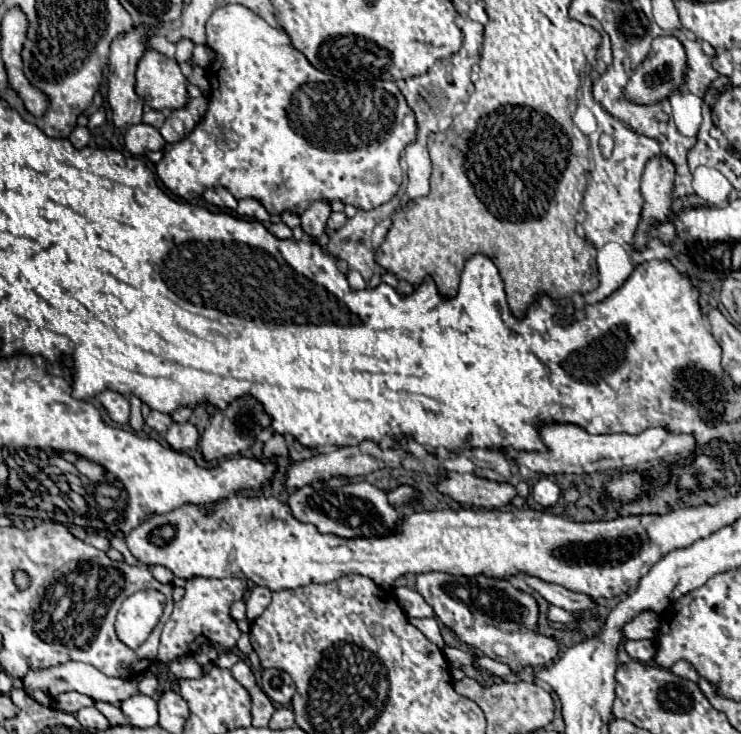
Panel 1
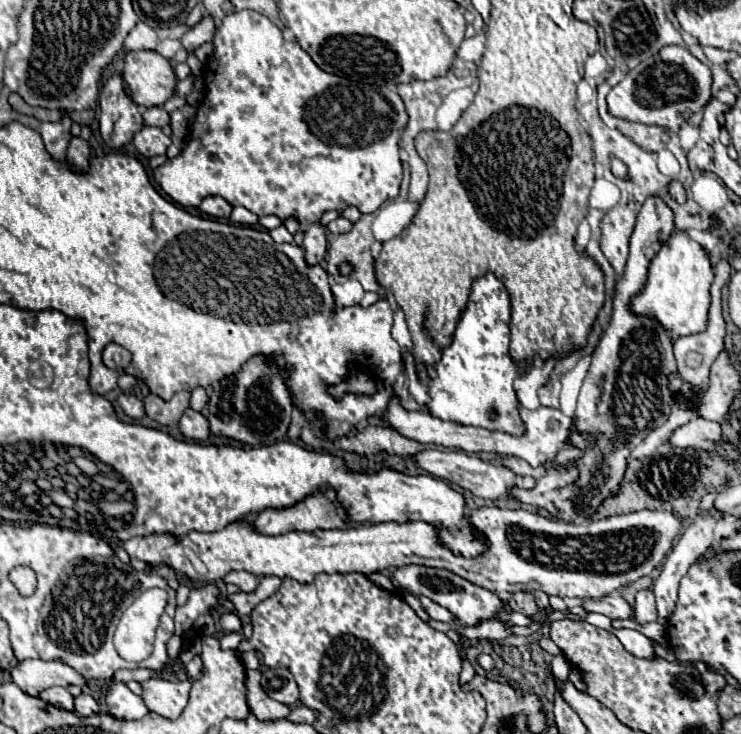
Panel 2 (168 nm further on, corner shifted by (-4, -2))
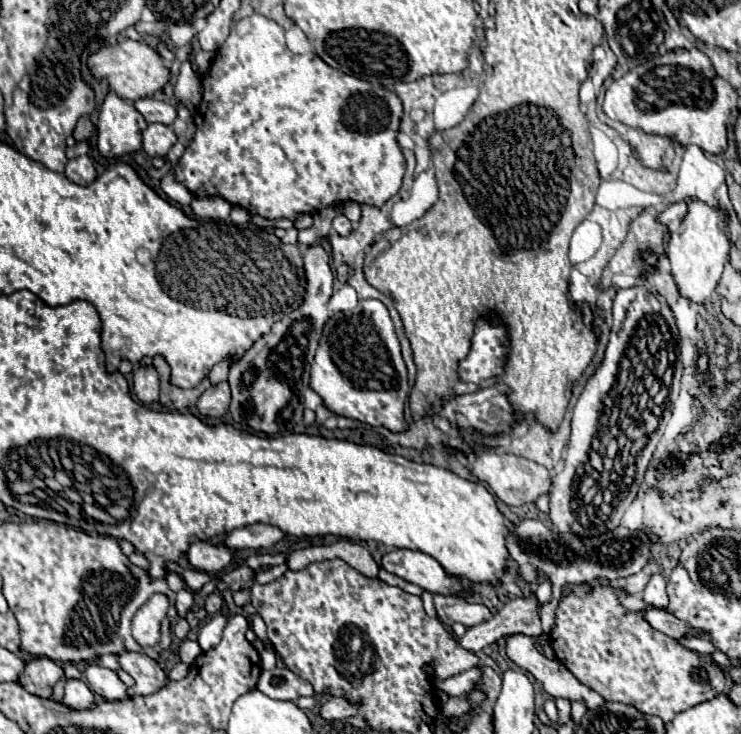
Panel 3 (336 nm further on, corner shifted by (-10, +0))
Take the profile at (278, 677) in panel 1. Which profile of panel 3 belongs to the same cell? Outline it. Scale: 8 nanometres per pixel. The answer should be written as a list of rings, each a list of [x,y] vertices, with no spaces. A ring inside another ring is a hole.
[[[277,666],[273,670],[263,670],[257,682],[257,688],[275,700],[295,702],[299,698],[301,680],[289,668]]]

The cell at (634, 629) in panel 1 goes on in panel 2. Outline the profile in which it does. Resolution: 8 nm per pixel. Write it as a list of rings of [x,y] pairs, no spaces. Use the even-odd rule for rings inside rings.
[[[641,590],[637,592],[637,602],[635,602],[635,622],[647,624],[653,620],[657,620],[655,596],[651,590]]]

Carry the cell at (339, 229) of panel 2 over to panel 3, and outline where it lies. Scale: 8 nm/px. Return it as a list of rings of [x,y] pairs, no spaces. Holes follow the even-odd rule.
[[[339,214],[335,220],[333,220],[333,228],[341,234],[341,236],[349,236],[353,232],[353,226],[349,222],[349,218],[345,218],[343,214]]]

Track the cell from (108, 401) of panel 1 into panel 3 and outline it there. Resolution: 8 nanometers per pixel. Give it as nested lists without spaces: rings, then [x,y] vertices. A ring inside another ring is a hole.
[[[139,366],[133,372],[133,390],[139,402],[143,404],[153,404],[159,398],[159,376],[155,368],[143,368]]]

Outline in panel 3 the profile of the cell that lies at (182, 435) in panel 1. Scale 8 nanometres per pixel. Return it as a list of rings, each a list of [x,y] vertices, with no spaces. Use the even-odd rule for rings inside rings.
[[[221,382],[203,392],[203,396],[197,400],[197,410],[205,418],[221,418],[227,412],[229,398],[231,394],[227,388],[227,382]]]

